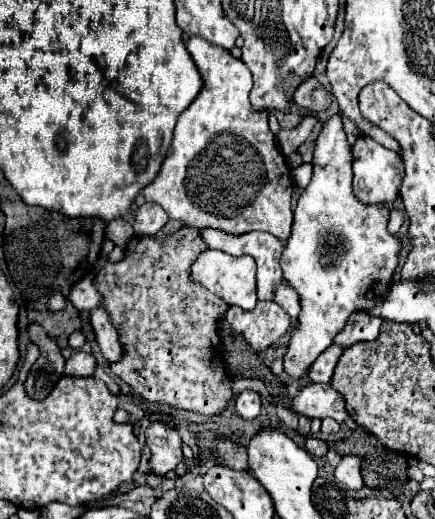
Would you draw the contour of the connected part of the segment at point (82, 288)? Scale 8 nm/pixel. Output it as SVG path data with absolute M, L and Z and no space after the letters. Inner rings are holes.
M93 275L83 277L77 281L67 297L77 311L91 311L101 305L101 295L93 289Z

